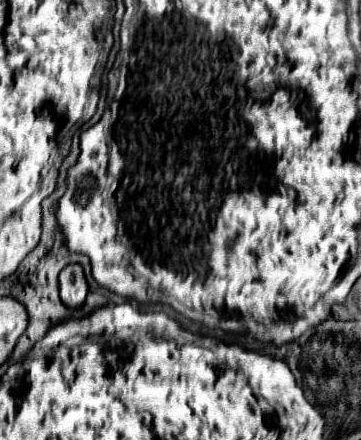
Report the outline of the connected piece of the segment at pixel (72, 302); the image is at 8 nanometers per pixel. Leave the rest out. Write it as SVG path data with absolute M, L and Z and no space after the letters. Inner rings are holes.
M68 265L60 273L60 299L66 307L80 307L88 293L88 281L80 265Z

